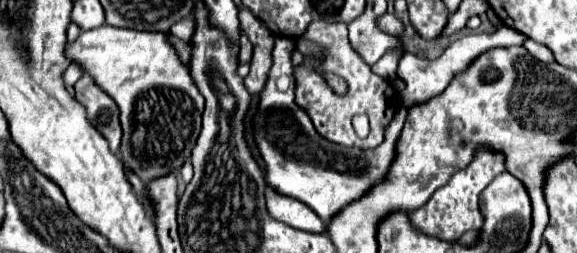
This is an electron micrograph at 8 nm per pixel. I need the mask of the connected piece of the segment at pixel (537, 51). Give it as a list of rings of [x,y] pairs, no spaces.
[[[528,39],[528,41],[524,43],[524,47],[526,47],[534,57],[538,57],[540,61],[544,61],[544,63],[556,63],[556,59],[552,57],[552,53],[550,53],[544,45],[540,45],[540,43],[536,43],[536,41]]]

